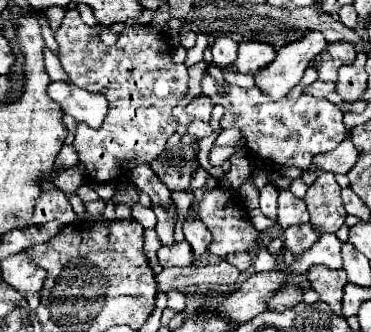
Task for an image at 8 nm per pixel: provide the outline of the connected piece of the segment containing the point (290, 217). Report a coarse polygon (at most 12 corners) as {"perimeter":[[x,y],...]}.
{"perimeter":[[280,191],[278,223],[282,229],[306,223],[304,199]]}

